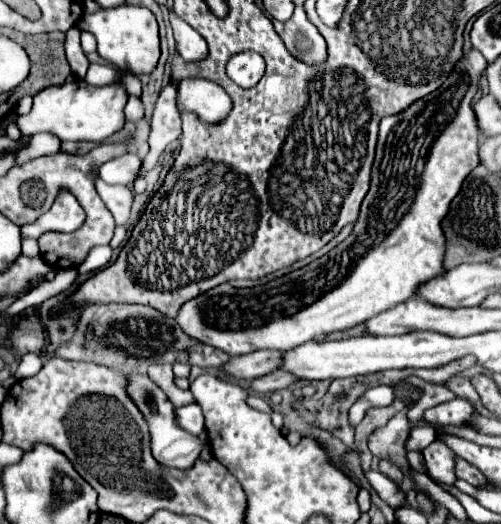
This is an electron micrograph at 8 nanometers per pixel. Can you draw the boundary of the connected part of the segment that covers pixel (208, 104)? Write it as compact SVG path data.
M185 78L177 86L177 110L193 112L207 124L217 124L225 120L233 102L229 94L211 80L205 78Z

